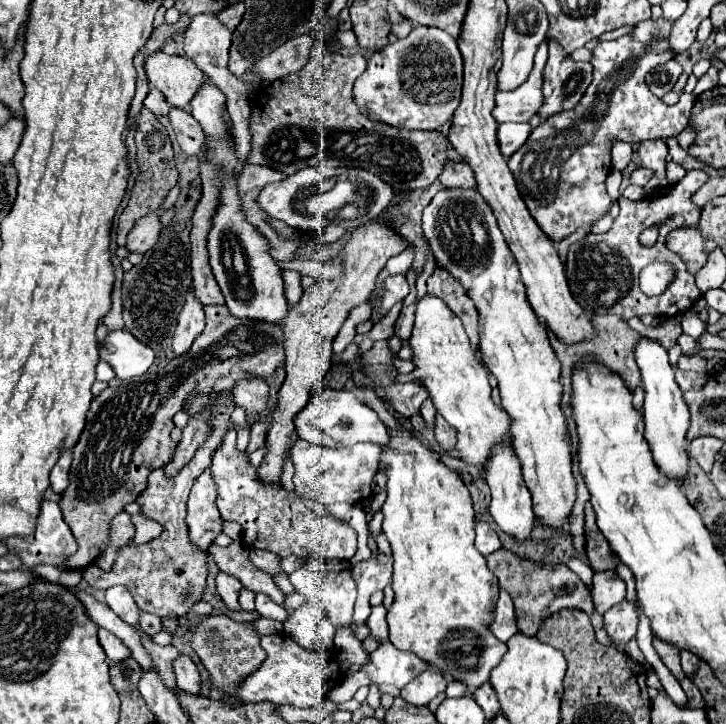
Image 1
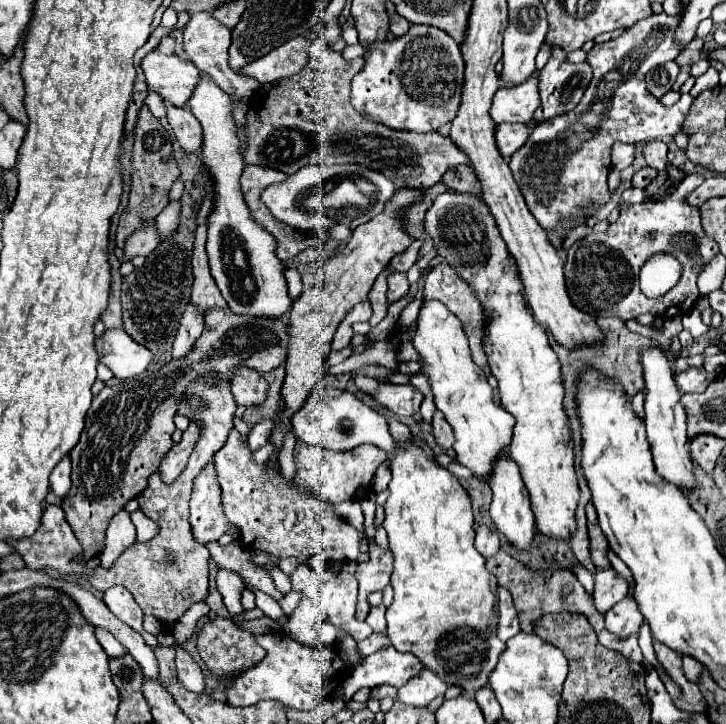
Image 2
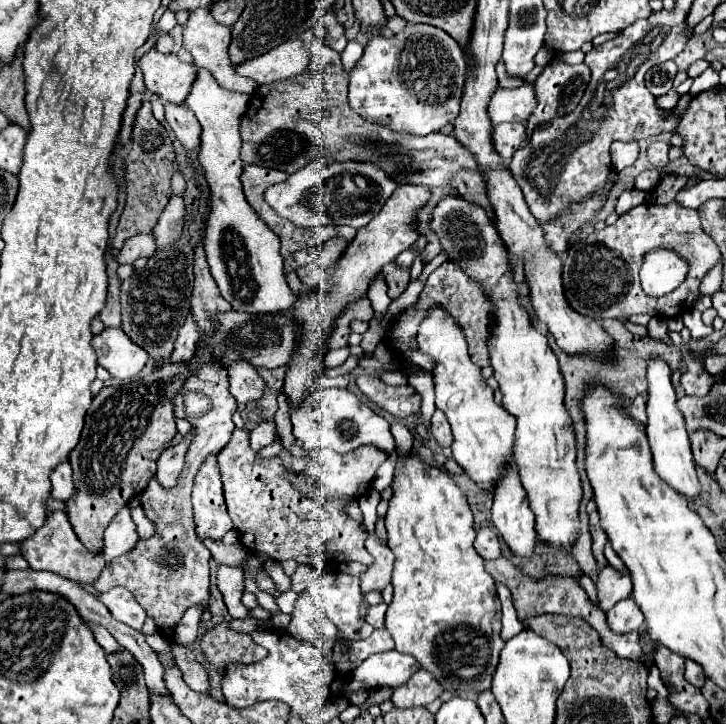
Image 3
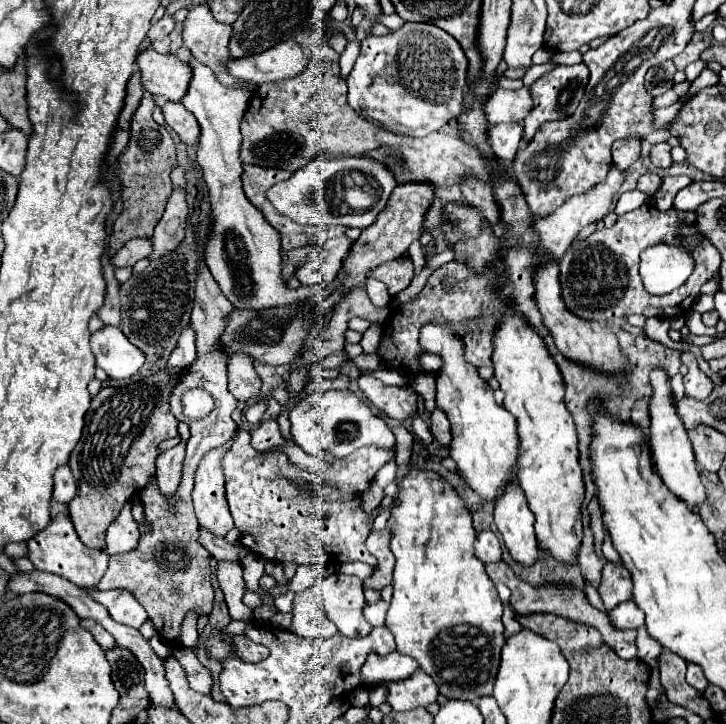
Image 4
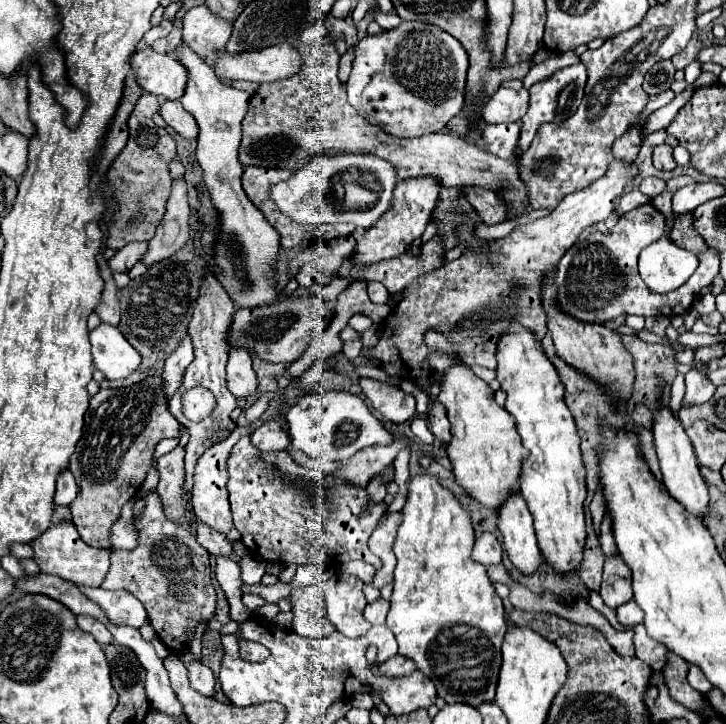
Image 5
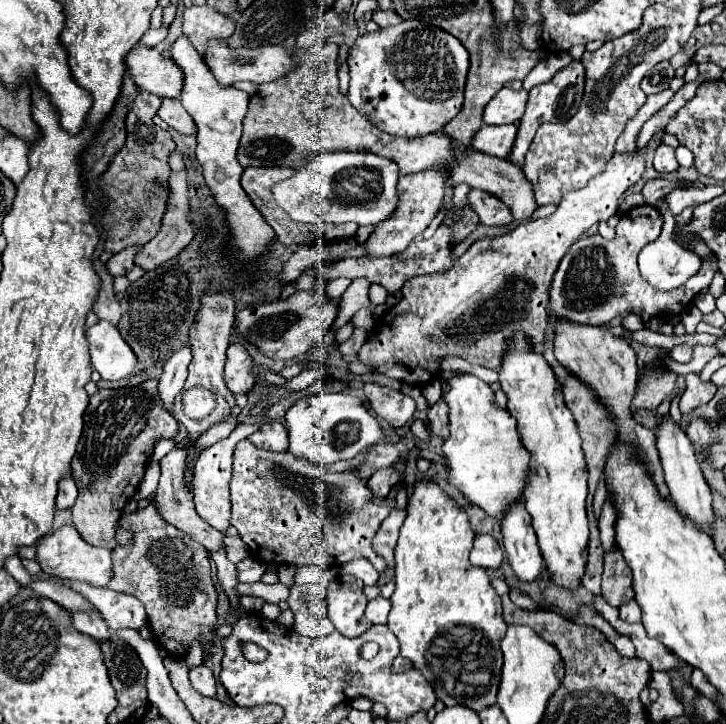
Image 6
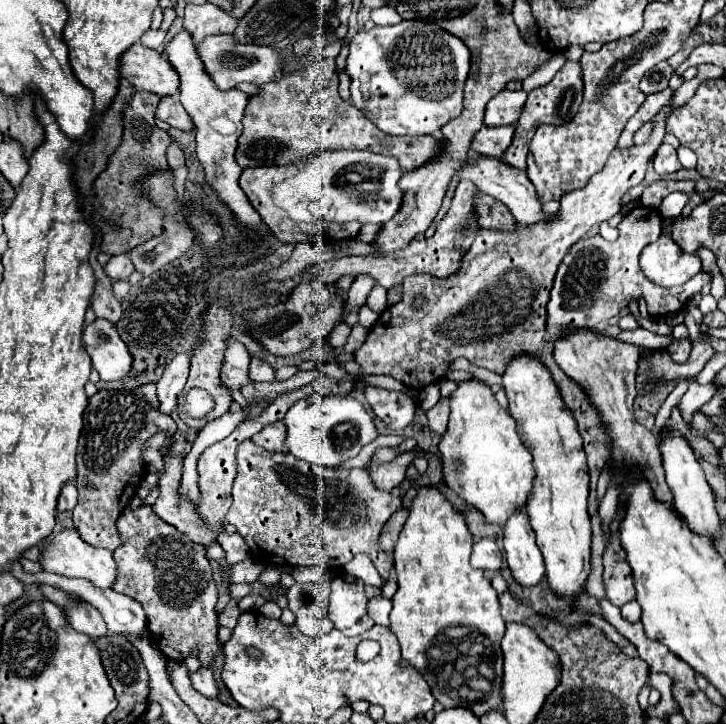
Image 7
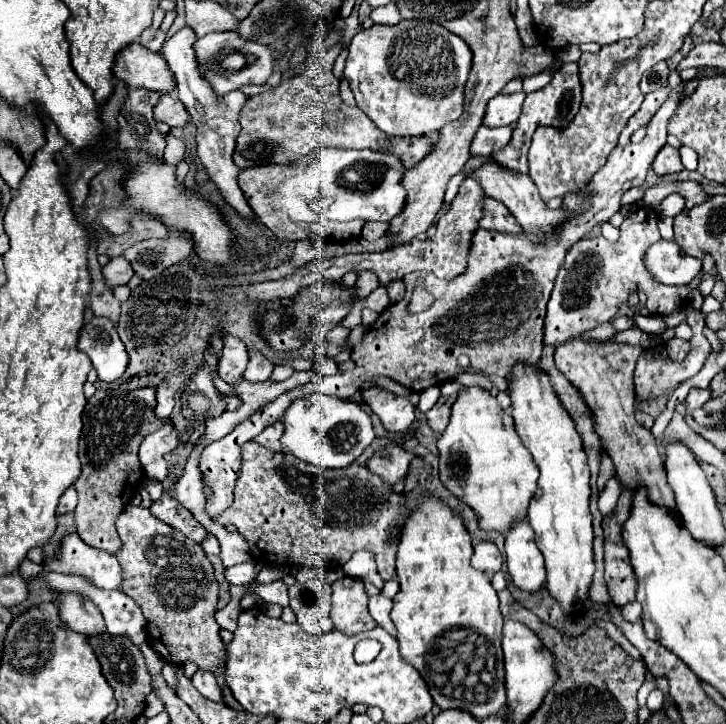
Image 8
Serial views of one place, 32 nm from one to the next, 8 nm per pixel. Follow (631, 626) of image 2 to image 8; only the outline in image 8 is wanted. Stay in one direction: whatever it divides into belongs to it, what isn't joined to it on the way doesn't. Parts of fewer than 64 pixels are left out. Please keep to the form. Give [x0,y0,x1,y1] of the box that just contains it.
[620,602,642,622]

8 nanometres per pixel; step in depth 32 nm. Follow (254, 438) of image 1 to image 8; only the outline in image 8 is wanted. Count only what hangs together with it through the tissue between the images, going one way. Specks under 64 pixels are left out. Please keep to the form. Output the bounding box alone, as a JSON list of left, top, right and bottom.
[254,422,284,452]

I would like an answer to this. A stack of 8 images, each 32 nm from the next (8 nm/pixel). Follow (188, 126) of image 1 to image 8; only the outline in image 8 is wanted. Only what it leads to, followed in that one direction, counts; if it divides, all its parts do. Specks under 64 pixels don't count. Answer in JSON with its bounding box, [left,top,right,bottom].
[154,94,188,128]

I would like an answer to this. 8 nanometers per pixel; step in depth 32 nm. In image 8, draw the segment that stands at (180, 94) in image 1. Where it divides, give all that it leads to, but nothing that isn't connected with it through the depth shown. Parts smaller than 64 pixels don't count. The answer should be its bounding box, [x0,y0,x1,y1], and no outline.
[114,42,176,94]

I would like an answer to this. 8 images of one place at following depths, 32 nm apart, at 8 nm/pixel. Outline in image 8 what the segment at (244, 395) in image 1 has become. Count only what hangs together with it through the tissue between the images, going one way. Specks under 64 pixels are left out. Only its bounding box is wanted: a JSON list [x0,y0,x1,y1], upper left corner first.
[220,336,248,384]

